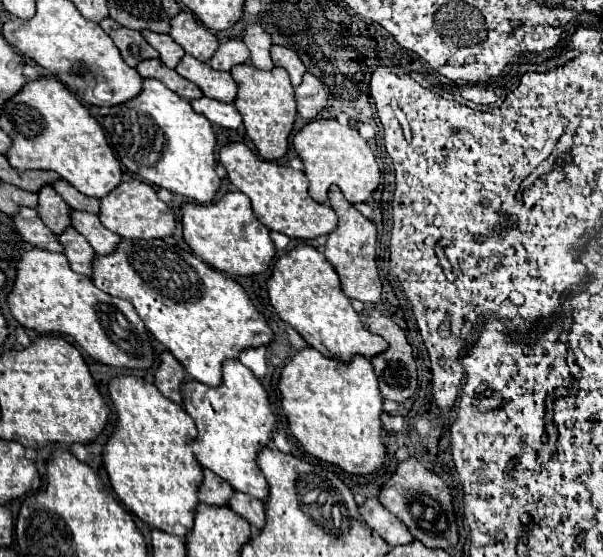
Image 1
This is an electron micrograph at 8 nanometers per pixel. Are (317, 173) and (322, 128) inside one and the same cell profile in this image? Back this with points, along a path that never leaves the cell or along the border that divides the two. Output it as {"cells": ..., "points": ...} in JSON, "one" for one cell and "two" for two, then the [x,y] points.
{"cells":"one","points":[[320,150]]}

